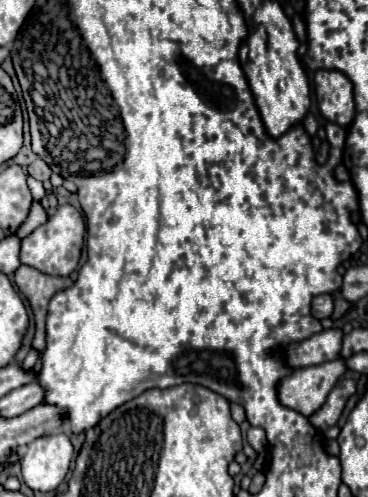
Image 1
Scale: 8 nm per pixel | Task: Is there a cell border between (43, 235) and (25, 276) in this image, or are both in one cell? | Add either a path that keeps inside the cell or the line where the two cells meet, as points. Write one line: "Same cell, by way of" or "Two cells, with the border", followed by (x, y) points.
Two cells, with the border (21, 265), (32, 266), (32, 268), (36, 268), (36, 270), (40, 270), (40, 272), (44, 272), (44, 274), (49, 274), (52, 276), (70, 277)

